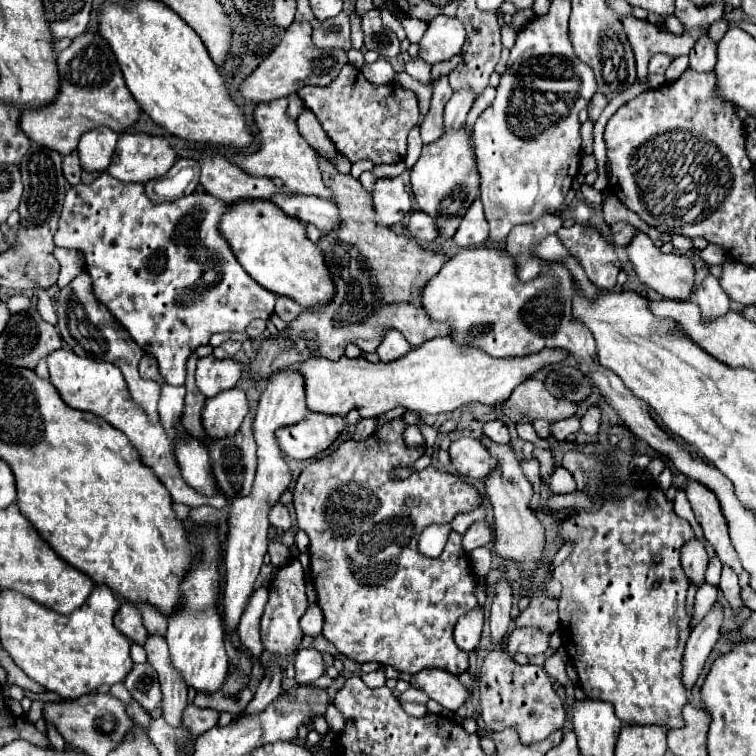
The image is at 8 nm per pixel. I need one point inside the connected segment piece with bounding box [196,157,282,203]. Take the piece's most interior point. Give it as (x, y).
(218, 177)

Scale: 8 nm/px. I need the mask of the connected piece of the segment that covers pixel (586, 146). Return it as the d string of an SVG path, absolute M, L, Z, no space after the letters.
M588 119L581 124L580 134L581 134L581 155L587 156L593 154L593 127L595 121Z

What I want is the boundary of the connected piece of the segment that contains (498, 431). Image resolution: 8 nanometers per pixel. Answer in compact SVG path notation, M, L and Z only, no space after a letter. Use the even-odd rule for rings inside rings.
M500 419L484 423L484 435L488 435L488 437L490 437L492 441L496 441L496 443L508 443L508 441L510 441L508 427L506 427L506 423L502 423Z

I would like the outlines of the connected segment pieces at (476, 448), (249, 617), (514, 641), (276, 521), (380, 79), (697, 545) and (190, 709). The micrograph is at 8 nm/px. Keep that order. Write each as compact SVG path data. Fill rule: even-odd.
M460 437L452 441L448 451L454 471L462 477L482 479L496 467L496 459L490 457L484 445L474 437Z
M258 587L240 619L238 625L238 639L242 647L246 647L254 657L262 655L262 643L260 643L260 617L264 613L264 605L268 601L268 589Z
M514 629L504 641L504 647L510 657L518 653L526 657L534 657L534 655L542 655L548 649L548 639L550 635L544 635L538 629Z
M278 501L278 503L274 503L274 507L270 509L268 519L270 519L270 523L272 523L276 529L282 529L282 531L290 529L290 525L292 525L290 513L288 513L288 509L286 509L280 501Z
M378 59L372 65L364 65L362 73L374 85L388 85L388 83L392 83L392 79L396 75L394 69L392 69L392 65L388 61L384 61L384 59Z
M694 539L682 547L682 569L686 571L690 585L700 587L704 583L706 565L708 565L708 553L698 539Z
M188 703L186 705L186 711L182 713L182 723L194 733L194 735L200 735L208 729L212 729L218 721L218 711L214 709L200 709L196 707L194 703Z

